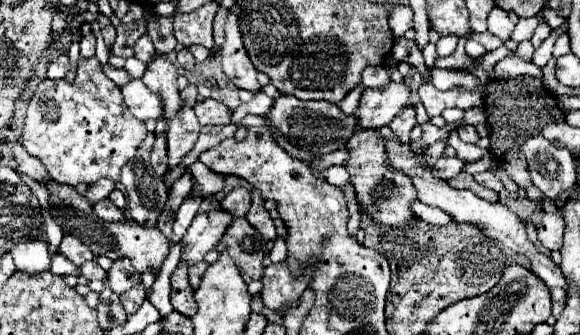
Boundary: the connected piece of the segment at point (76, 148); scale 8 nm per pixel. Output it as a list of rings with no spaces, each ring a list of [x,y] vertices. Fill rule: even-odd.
[[[93,56],[79,60],[73,84],[65,80],[43,80],[39,84],[27,108],[21,144],[43,162],[53,180],[75,186],[81,182],[93,184],[99,178],[117,182],[121,168],[135,156],[145,134],[145,124],[129,112],[119,86],[103,74],[101,62]],[[91,142],[95,142],[93,148],[89,148]]]

